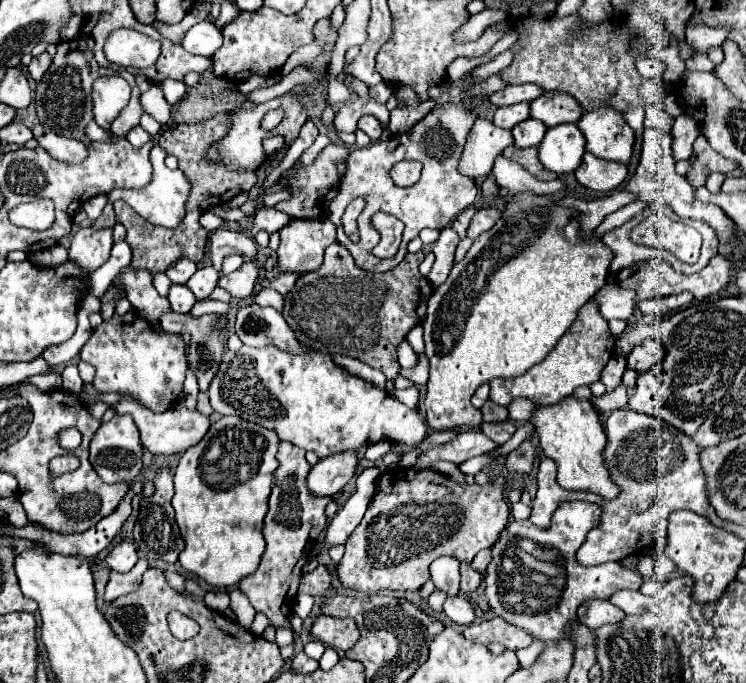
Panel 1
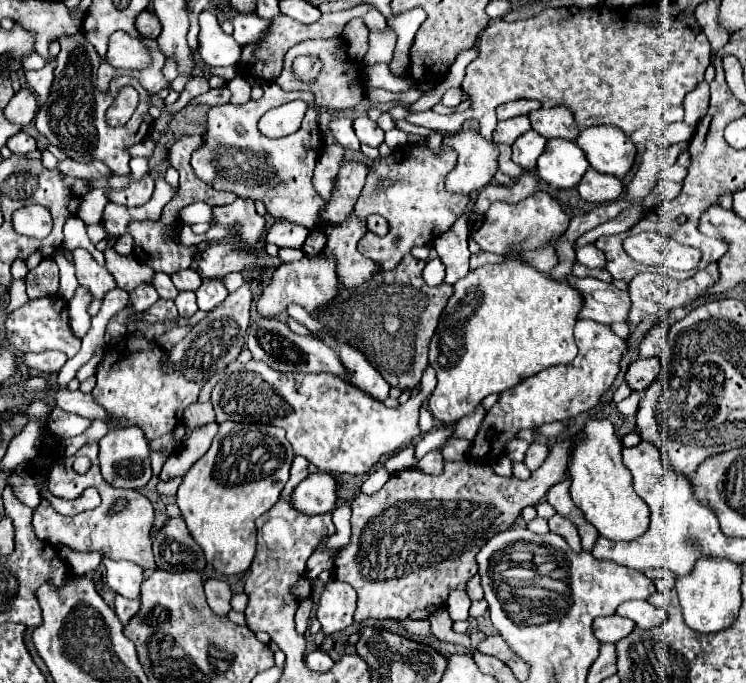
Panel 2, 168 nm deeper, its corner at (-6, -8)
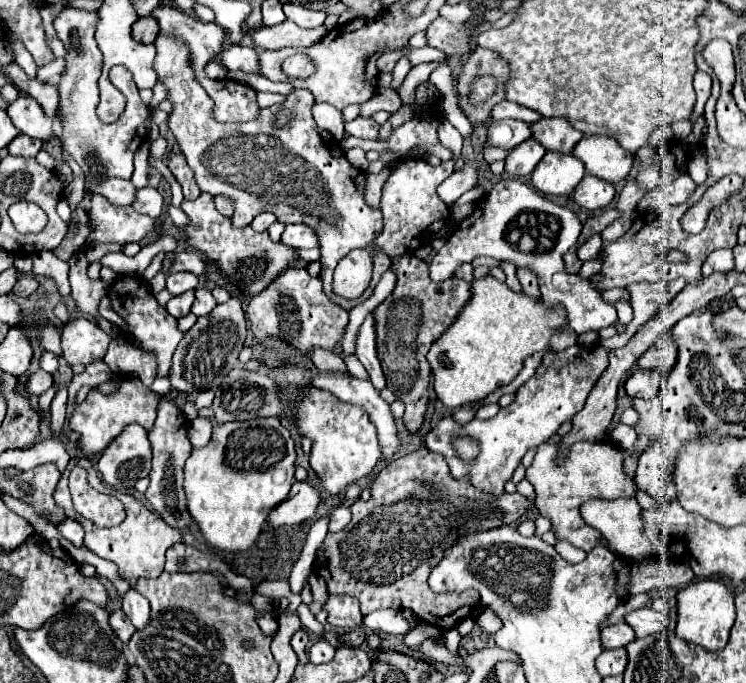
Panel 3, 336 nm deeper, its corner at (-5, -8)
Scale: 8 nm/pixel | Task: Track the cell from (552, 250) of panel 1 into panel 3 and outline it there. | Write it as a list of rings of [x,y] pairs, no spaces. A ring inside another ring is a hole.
[[[493,276],[475,280],[473,298],[457,316],[453,326],[431,346],[427,360],[433,370],[433,388],[447,408],[485,398],[499,386],[509,384],[523,368],[525,356],[551,346],[553,352],[577,344],[577,336],[565,326],[565,310],[547,310],[541,300],[515,294]]]

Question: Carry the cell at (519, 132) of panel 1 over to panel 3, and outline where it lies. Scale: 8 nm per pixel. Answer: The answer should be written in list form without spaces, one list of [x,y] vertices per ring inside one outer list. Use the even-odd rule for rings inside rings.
[[[529,138],[521,146],[517,146],[509,152],[509,156],[505,160],[505,172],[513,178],[527,176],[535,170],[535,166],[543,158],[543,154],[545,154],[545,148],[537,140]]]

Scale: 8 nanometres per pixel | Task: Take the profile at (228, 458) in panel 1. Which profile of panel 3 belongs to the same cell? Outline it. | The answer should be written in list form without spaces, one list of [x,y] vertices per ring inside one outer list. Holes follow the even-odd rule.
[[[277,416],[215,424],[211,442],[203,448],[193,448],[191,456],[187,458],[185,482],[183,482],[187,494],[187,508],[197,526],[201,528],[205,540],[213,548],[229,552],[249,550],[255,544],[269,512],[287,498],[293,484],[293,472],[295,472],[295,444],[289,430],[281,426]]]

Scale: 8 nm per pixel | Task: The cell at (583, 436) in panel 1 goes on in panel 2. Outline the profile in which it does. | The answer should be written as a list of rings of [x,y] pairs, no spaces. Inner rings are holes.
[[[588,418],[578,436],[582,438],[574,442],[568,462],[568,478],[572,480],[570,494],[574,504],[584,512],[586,520],[596,526],[600,536],[624,542],[638,538],[648,526],[648,506],[632,488],[632,474],[622,464],[622,442],[614,432],[612,422],[604,418]]]

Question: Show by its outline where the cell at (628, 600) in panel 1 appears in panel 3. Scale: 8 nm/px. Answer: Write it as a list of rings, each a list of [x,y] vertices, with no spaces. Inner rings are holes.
[[[639,608],[625,616],[625,622],[635,630],[637,638],[645,638],[657,632],[667,630],[669,618],[663,612],[655,612],[653,608]]]

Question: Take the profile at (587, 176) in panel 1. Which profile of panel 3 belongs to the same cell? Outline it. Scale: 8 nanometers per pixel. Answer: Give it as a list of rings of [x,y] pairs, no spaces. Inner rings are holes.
[[[589,174],[583,178],[583,182],[573,192],[573,200],[585,210],[607,208],[611,204],[613,196],[615,196],[613,184],[599,180],[595,176],[589,176]]]

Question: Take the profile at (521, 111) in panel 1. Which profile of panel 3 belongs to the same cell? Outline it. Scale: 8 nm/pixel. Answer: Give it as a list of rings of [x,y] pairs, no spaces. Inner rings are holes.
[[[491,120],[487,134],[487,144],[503,150],[513,150],[527,138],[531,138],[531,128],[521,120]]]

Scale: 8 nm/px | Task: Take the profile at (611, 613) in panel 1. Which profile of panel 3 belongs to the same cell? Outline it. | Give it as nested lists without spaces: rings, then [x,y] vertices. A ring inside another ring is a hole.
[[[627,622],[613,624],[613,626],[607,626],[607,628],[601,630],[601,644],[603,644],[605,650],[623,648],[633,640],[635,640],[635,632]]]

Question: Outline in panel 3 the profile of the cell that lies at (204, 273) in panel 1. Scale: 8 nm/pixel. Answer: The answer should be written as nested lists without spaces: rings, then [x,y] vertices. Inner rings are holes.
[[[199,288],[199,290],[195,292],[195,302],[193,302],[193,306],[191,306],[191,312],[193,312],[195,316],[207,316],[215,306],[217,306],[217,302],[215,302],[213,294],[211,294],[207,288]]]

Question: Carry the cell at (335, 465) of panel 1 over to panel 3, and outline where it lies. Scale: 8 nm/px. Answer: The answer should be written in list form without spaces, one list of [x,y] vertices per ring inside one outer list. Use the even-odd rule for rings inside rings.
[[[295,482],[287,498],[271,510],[267,524],[271,528],[303,524],[317,512],[317,504],[319,504],[319,494],[309,484]]]

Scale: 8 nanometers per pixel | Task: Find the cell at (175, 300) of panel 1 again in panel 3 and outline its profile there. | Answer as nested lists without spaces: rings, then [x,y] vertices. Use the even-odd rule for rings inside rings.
[[[189,290],[189,292],[183,292],[183,294],[179,294],[179,296],[173,296],[173,298],[165,304],[165,308],[167,308],[167,312],[169,312],[171,316],[181,318],[181,316],[189,314],[189,308],[191,308],[193,300],[195,300],[195,290]]]

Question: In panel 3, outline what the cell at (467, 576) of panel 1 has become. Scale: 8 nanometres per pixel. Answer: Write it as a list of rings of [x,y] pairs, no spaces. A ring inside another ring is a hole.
[[[483,610],[479,616],[477,616],[477,624],[487,630],[489,634],[495,634],[499,628],[501,628],[501,620],[491,612],[491,610]]]

